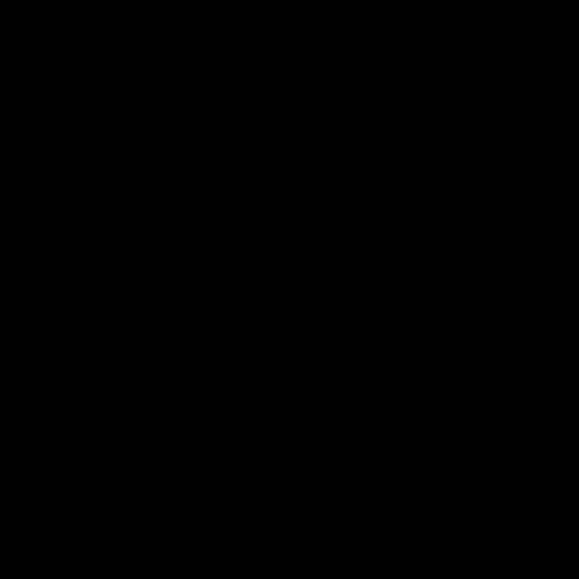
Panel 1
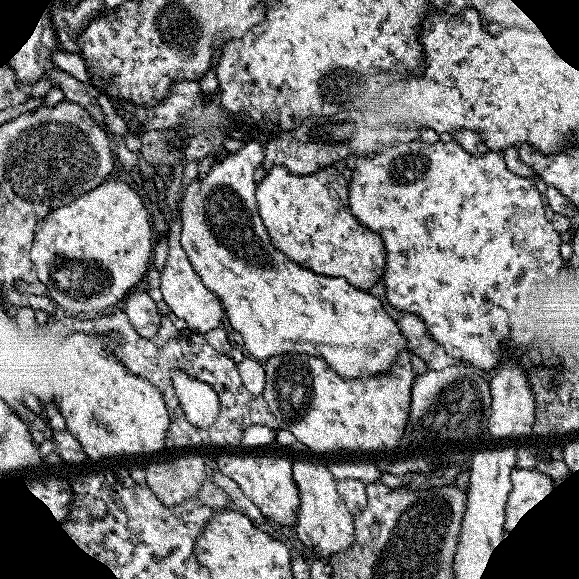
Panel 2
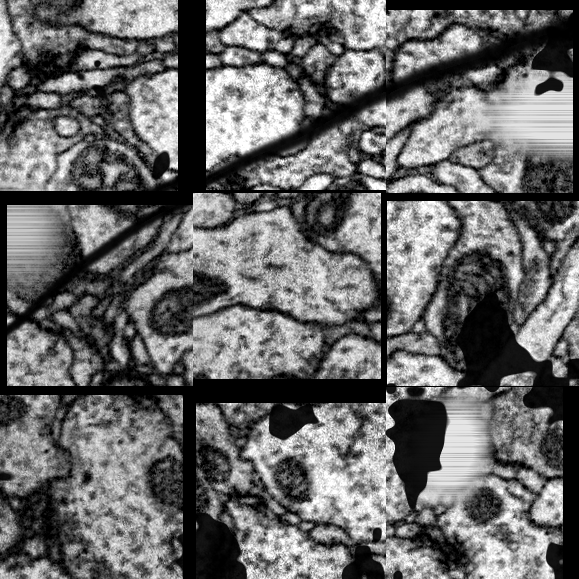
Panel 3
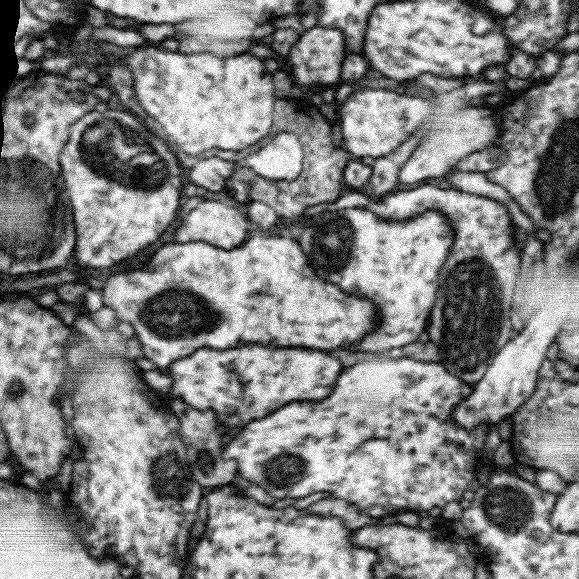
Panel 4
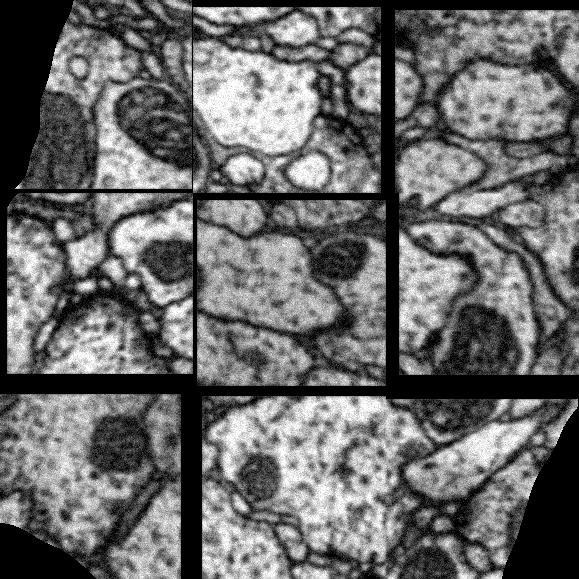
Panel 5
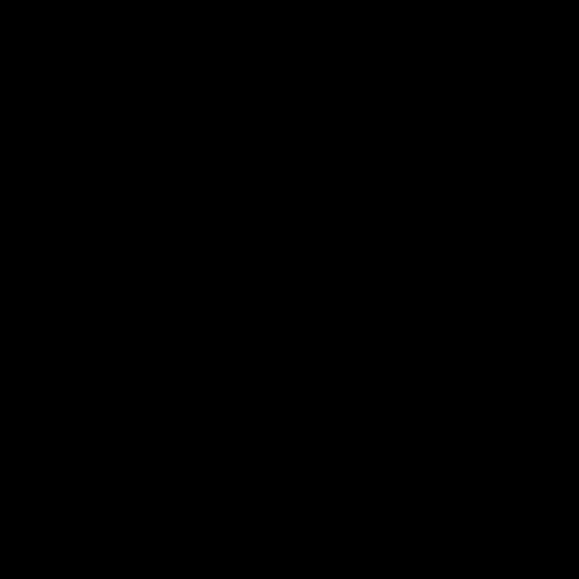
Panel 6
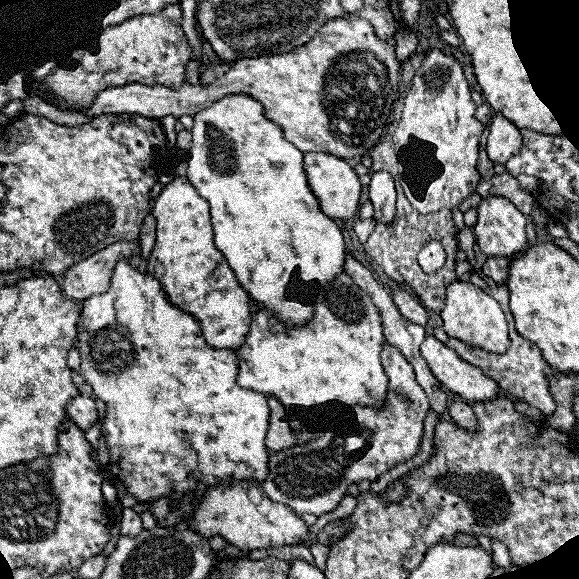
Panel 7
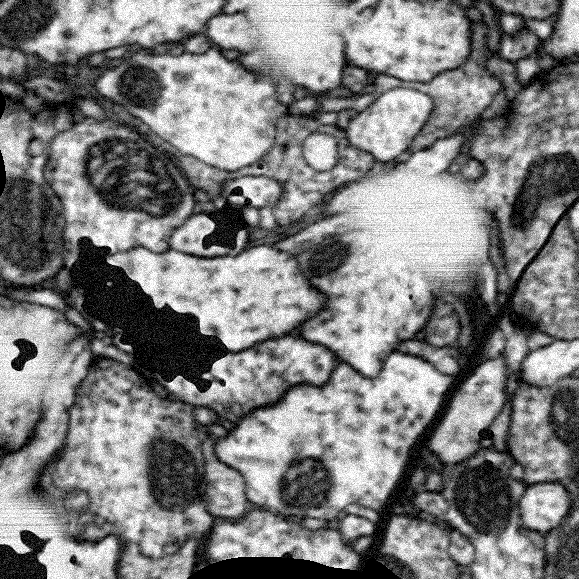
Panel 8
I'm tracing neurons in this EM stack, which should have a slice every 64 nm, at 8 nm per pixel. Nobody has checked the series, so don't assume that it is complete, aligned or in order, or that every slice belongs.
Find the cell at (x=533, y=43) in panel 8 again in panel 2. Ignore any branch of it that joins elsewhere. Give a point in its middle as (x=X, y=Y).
(x=300, y=571)

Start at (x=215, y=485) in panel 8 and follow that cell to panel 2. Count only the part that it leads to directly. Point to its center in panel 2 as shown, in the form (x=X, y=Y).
(x=313, y=146)

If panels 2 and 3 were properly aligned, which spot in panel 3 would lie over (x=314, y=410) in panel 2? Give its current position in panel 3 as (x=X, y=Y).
(x=357, y=204)

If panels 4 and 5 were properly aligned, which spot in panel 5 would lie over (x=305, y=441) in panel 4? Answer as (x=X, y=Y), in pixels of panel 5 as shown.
(x=278, y=446)

